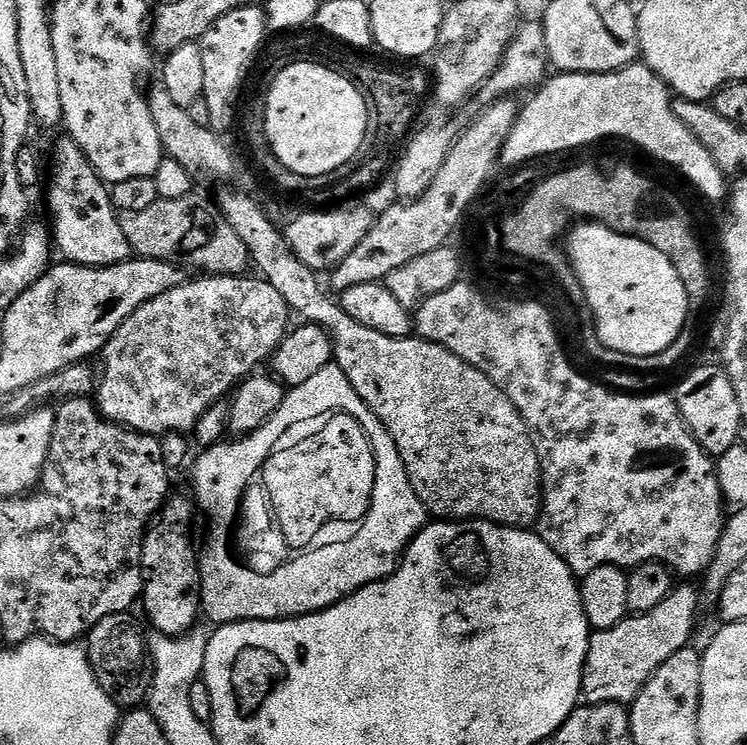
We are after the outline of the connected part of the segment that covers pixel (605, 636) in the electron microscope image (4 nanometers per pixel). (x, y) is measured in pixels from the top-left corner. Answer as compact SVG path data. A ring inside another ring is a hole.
M692 582L673 587L672 593L654 610L629 614L613 628L601 628L588 637L588 653L580 687L589 704L631 705L649 678L674 654L689 647L688 639L696 628L702 592Z

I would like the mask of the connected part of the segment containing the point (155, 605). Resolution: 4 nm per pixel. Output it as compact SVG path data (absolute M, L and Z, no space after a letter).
M187 495L176 496L164 501L164 507L156 513L156 517L148 523L148 530L144 533L144 550L142 552L141 568L144 570L144 591L142 593L142 605L144 604L144 612L148 615L148 620L153 624L155 631L161 636L183 636L186 632L191 632L193 628L197 627L198 621L202 616L202 601L200 599L200 556L198 555L198 548L192 545L192 508L194 512L194 504Z

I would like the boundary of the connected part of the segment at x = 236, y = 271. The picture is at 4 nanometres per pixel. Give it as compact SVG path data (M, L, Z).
M199 194L158 199L147 210L123 213L119 221L133 253L145 260L161 260L217 276L244 276L250 268L246 242L234 234L234 226L230 226L219 207Z

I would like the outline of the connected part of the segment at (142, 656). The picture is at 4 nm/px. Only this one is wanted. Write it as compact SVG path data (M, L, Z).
M131 611L110 614L92 627L86 637L88 658L92 669L106 694L112 696L117 706L136 710L148 699L152 688L152 657L148 650L148 636L140 629Z

